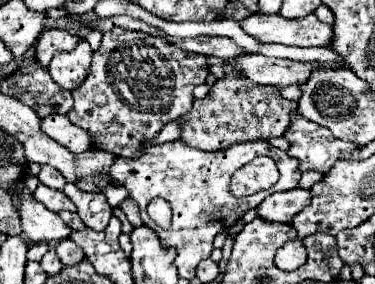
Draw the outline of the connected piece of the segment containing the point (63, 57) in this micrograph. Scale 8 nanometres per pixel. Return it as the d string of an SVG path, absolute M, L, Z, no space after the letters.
M81 40L71 52L57 52L49 64L51 78L65 90L77 88L87 78L87 68L91 66L91 46Z

